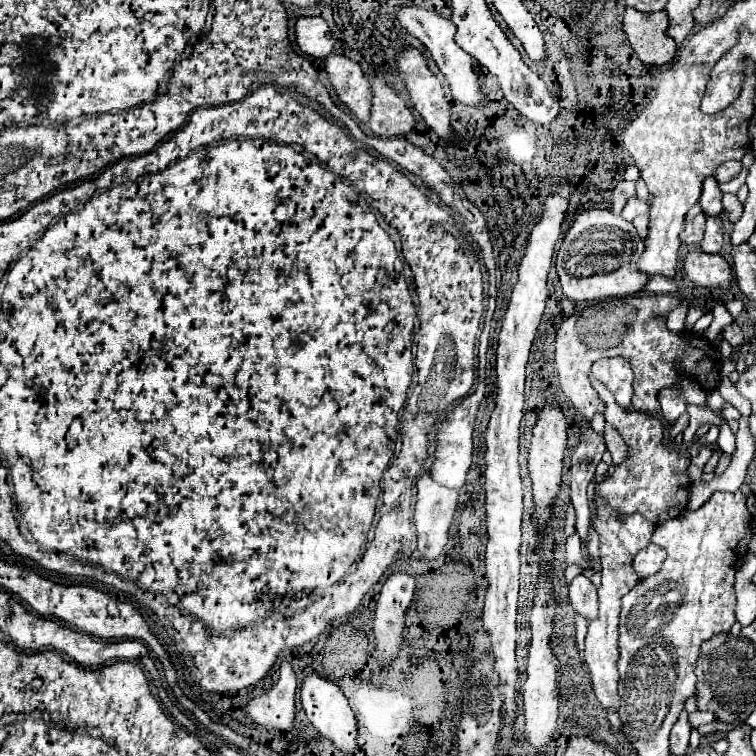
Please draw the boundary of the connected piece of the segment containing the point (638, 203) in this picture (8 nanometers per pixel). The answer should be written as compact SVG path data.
M631 197L629 201L627 201L627 205L625 205L625 209L623 209L623 217L627 219L627 221L633 221L637 215L647 215L649 213L649 205L645 203L645 201L641 201L639 197Z

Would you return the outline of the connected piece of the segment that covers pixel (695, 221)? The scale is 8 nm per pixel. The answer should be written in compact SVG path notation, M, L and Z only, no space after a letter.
M697 203L695 207L691 207L689 213L685 215L685 229L681 231L681 241L685 245L701 245L705 233L705 221L707 217L701 211L701 205Z

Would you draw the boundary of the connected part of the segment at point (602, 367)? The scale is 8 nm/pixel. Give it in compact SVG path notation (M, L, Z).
M613 357L613 359L599 359L593 363L591 369L593 377L599 379L615 397L615 401L625 409L629 407L631 395L633 395L633 371L623 357Z

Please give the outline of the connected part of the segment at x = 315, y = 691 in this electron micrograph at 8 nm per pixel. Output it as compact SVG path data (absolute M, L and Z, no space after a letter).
M317 675L305 677L303 687L301 687L301 703L307 713L307 719L313 723L313 727L323 737L331 739L339 751L345 751L345 753L355 751L355 747L357 747L357 717L355 717L353 709L349 707L343 691L333 681L321 679Z

